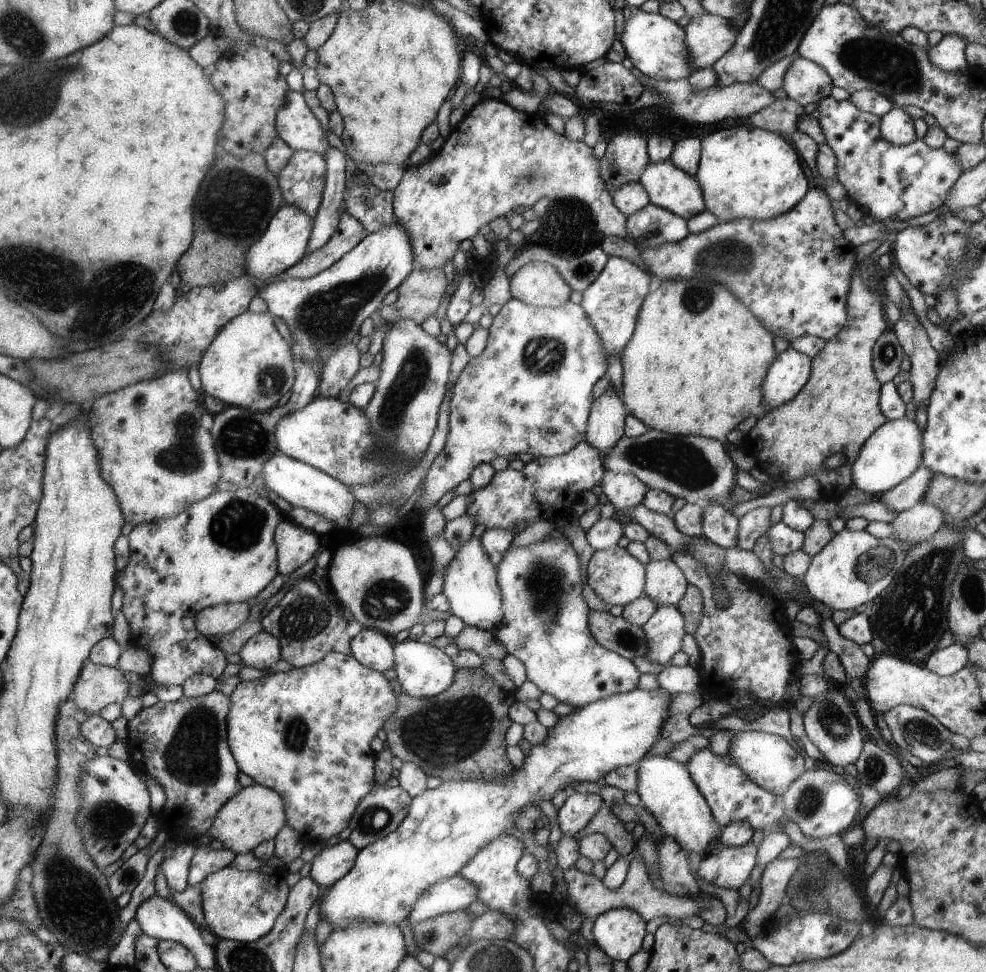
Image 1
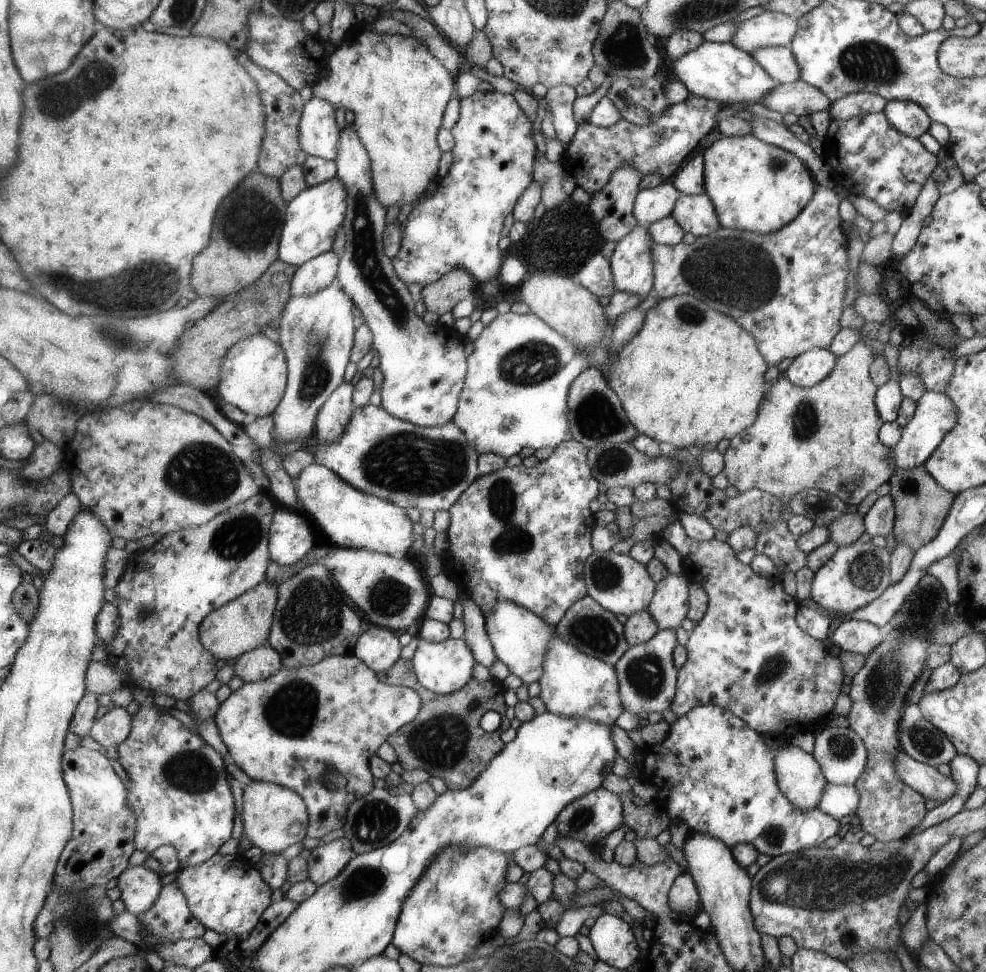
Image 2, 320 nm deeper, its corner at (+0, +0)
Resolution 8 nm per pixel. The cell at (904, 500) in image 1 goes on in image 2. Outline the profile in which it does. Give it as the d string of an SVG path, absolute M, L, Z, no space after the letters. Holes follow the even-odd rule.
M887 495L877 497L877 500L867 509L863 517L864 531L869 536L883 536L892 533L894 521L894 504L892 498Z

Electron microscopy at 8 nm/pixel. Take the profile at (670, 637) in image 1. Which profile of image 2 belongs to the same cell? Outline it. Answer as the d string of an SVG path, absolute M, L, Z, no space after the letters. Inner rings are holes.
M657 629L644 643L628 646L615 661L613 668L618 676L618 691L625 711L633 714L647 712L651 717L656 717L671 704L677 670L672 663L675 643L674 629Z

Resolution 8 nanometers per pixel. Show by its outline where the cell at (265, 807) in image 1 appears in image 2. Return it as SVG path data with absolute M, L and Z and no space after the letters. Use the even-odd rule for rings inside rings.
M251 781L242 794L243 833L264 853L281 853L307 836L309 810L303 797L290 788L265 781Z

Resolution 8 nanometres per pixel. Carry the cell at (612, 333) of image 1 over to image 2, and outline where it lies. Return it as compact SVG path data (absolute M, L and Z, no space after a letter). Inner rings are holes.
M637 225L618 240L608 259L614 275L615 291L641 295L642 300L652 292L654 284L654 260L651 240L644 225Z

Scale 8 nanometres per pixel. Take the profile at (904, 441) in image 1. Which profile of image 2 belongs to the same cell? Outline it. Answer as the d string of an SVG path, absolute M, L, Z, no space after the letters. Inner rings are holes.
M925 391L917 400L909 422L900 428L900 438L891 448L890 459L895 469L918 467L926 462L943 438L954 428L958 412L955 404L945 393Z

